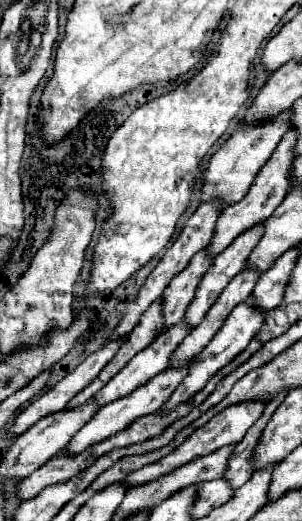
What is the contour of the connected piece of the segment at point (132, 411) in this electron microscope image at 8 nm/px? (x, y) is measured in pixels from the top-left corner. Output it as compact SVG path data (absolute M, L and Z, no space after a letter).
M187 363L187 365L181 367L181 369L167 369L167 371L159 373L157 377L153 377L153 379L151 379L149 383L145 383L143 387L135 389L131 395L127 395L127 397L123 397L123 399L117 399L115 403L109 403L107 407L101 407L101 409L91 417L91 421L85 423L85 427L81 427L81 431L69 441L69 445L65 447L65 453L67 453L67 455L79 455L79 453L83 453L87 447L91 447L91 445L95 445L95 443L101 443L101 441L117 435L119 431L127 429L127 427L129 427L131 423L135 423L137 419L155 413L155 411L161 407L163 399L167 399L167 395L171 395L171 391L175 391L175 387L179 385L179 379L183 379L183 375L187 373L187 367L189 367L189 365L191 365L191 363Z

